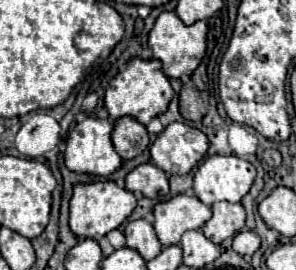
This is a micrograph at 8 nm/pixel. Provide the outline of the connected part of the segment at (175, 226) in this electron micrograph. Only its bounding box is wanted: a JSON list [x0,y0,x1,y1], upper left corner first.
[154,194,210,246]

